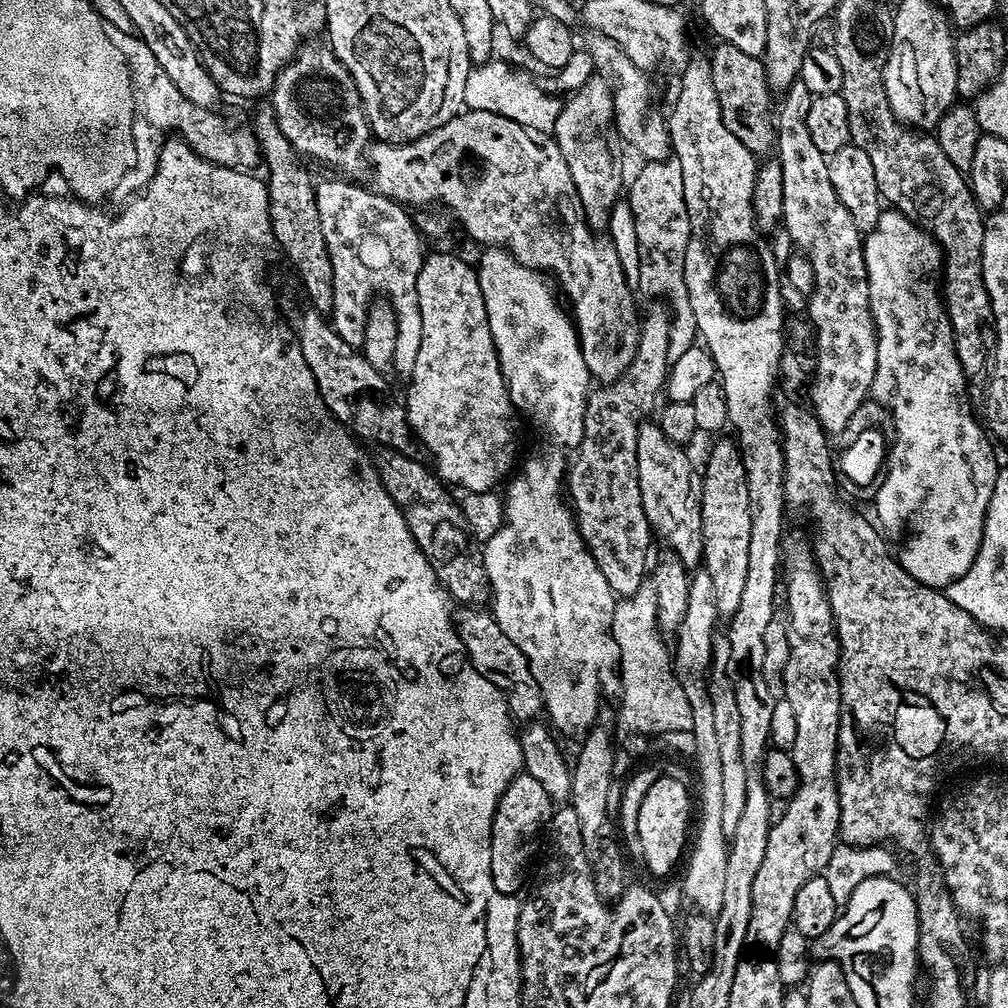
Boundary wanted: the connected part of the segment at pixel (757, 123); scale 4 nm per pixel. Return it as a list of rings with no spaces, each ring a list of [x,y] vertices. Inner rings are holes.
[[[723,42],[715,46],[717,48],[710,55],[710,78],[714,78],[714,94],[718,94],[722,122],[726,122],[726,130],[730,130],[753,156],[767,157],[776,147],[777,121],[774,119],[774,100],[772,104],[774,93],[768,86],[764,61],[738,50],[738,46]]]

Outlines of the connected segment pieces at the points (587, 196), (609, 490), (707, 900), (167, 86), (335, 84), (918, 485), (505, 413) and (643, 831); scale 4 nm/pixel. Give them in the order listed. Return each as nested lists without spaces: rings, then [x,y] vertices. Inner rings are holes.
[[[593,75],[568,101],[561,103],[554,135],[566,166],[570,166],[570,178],[574,178],[574,190],[578,190],[588,225],[594,230],[604,230],[609,227],[612,208],[621,199],[626,184],[625,149],[616,128],[612,85],[607,76]]]
[[[663,303],[649,304],[652,305],[649,306],[648,313],[643,313],[640,322],[638,346],[630,366],[618,379],[600,386],[597,392],[596,389],[589,391],[584,415],[584,440],[568,465],[566,477],[566,496],[584,544],[592,553],[594,562],[598,562],[598,570],[602,570],[606,582],[610,582],[610,590],[620,598],[634,595],[646,583],[646,573],[650,568],[648,547],[654,544],[654,533],[648,524],[646,510],[642,510],[642,490],[638,490],[638,430],[641,423],[651,417],[648,415],[657,411],[668,383],[668,351],[673,317]]]
[[[703,570],[695,571],[690,578],[688,604],[685,618],[677,628],[675,633],[676,646],[672,648],[672,667],[675,678],[686,693],[690,709],[692,709],[692,728],[694,736],[695,754],[692,762],[696,764],[698,774],[698,784],[700,786],[700,804],[698,800],[698,812],[700,808],[700,820],[698,830],[694,832],[694,846],[688,860],[688,866],[682,880],[682,890],[685,898],[697,913],[715,917],[722,908],[723,889],[726,886],[726,858],[728,857],[728,837],[722,830],[722,811],[723,811],[723,781],[722,781],[722,761],[719,757],[719,743],[715,735],[714,709],[710,701],[708,688],[709,674],[712,665],[713,646],[716,641],[714,628],[716,622],[719,622],[720,615],[715,605],[714,588],[711,585],[711,579],[708,572]]]
[[[108,22],[108,32],[112,32],[111,40],[116,40],[116,44],[120,44],[124,52],[128,52],[128,60],[132,60],[136,84],[140,84],[140,92],[144,92],[140,100],[144,100],[144,112],[148,112],[148,120],[152,120],[152,124],[164,124],[164,128],[185,140],[203,160],[209,160],[218,166],[252,170],[256,163],[261,163],[260,147],[247,123],[235,124],[217,110],[194,106],[194,102],[190,102],[190,98],[186,98],[182,90],[178,90],[178,86],[170,82],[170,78],[166,78],[166,70],[158,66],[158,58],[154,58],[146,42],[142,42],[131,31],[123,32],[122,27],[112,22]]]
[[[316,42],[305,43],[276,75],[270,99],[277,112],[278,126],[303,157],[329,164],[345,177],[356,178],[363,168],[365,171],[366,153],[373,139],[364,103],[354,78],[331,47],[312,43]]]
[[[895,210],[881,211],[878,222],[863,237],[862,243],[864,246],[864,261],[866,262],[866,278],[870,286],[870,314],[874,318],[876,341],[878,342],[878,366],[874,370],[874,382],[872,383],[870,396],[881,406],[888,408],[893,416],[894,436],[896,436],[896,441],[891,441],[890,451],[887,453],[886,459],[886,471],[878,484],[880,489],[876,492],[877,517],[875,516],[875,519],[885,533],[900,532],[903,528],[908,531],[908,537],[905,538],[900,552],[898,551],[900,565],[904,567],[906,574],[910,574],[910,578],[914,578],[919,584],[944,590],[955,580],[962,578],[962,574],[966,574],[966,570],[970,570],[970,566],[974,566],[974,558],[978,558],[978,548],[982,546],[986,510],[990,506],[990,494],[994,494],[998,461],[996,461],[995,454],[992,453],[991,442],[993,443],[993,441],[990,439],[989,433],[982,427],[977,413],[975,416],[972,413],[971,406],[968,405],[970,389],[968,381],[964,378],[962,366],[958,362],[956,345],[952,339],[952,324],[948,320],[948,310],[944,307],[942,299],[940,285],[942,280],[942,253],[940,245],[932,239],[929,232],[924,231],[910,218],[906,218]]]
[[[436,252],[432,256],[431,253],[424,257],[421,273],[418,274],[417,290],[418,306],[420,307],[422,316],[422,340],[418,349],[418,358],[414,358],[414,370],[412,371],[410,379],[407,381],[407,384],[409,383],[408,404],[406,403],[408,425],[412,427],[413,437],[418,441],[418,444],[421,444],[421,446],[432,455],[432,460],[436,463],[436,465],[434,465],[434,471],[436,475],[444,481],[445,485],[453,486],[452,484],[457,484],[458,487],[464,488],[463,491],[465,493],[491,492],[497,487],[495,484],[498,483],[500,479],[503,481],[505,477],[513,471],[514,465],[517,463],[516,420],[518,421],[518,416],[508,397],[506,382],[502,378],[500,359],[496,353],[494,338],[490,334],[490,322],[486,318],[486,302],[482,298],[480,277],[477,269],[473,267],[473,265],[471,268],[460,256],[451,256],[448,252]]]
[[[662,774],[646,790],[646,798],[642,798],[642,806],[638,809],[638,838],[642,838],[640,856],[644,864],[656,876],[664,876],[680,860],[680,851],[684,848],[684,839],[689,839],[688,811],[694,804],[688,801],[688,788],[680,780],[668,774]]]

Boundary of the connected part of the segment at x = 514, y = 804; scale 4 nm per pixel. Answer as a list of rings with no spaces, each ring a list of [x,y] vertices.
[[[522,772],[508,784],[500,795],[498,806],[491,824],[490,872],[494,888],[503,896],[513,896],[519,893],[525,878],[530,858],[536,850],[536,836],[543,833],[554,805],[539,785],[536,778],[530,778]]]

